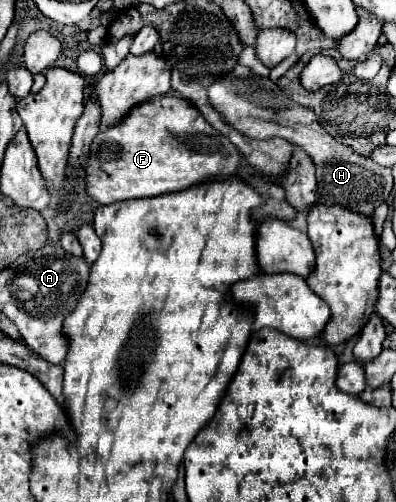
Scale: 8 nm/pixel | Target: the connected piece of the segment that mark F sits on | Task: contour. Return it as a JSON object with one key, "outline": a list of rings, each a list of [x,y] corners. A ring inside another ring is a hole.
{"outline":[[[177,96],[149,98],[131,108],[123,122],[99,132],[93,142],[85,164],[85,192],[99,204],[113,204],[131,198],[151,198],[167,192],[185,190],[207,178],[227,178],[237,172],[241,162],[239,150],[219,134],[189,102]]]}

